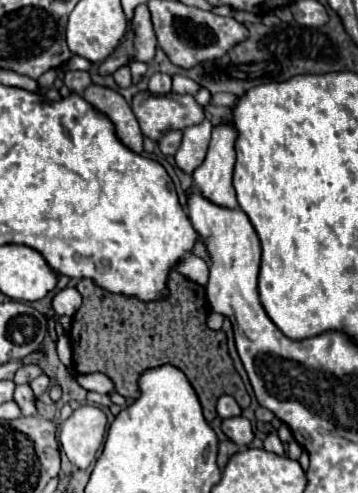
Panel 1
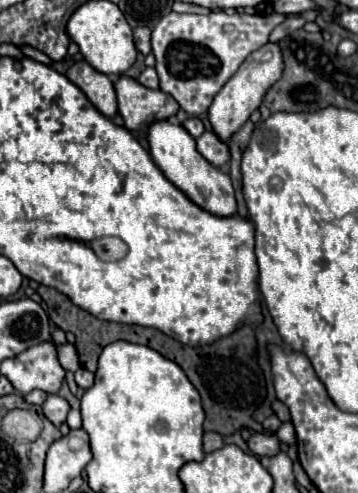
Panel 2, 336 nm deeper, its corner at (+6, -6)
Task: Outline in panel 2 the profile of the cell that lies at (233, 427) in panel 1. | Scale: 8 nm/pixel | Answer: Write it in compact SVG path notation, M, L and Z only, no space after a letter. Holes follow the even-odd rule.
M255 434L255 436L251 436L251 440L247 444L255 456L275 456L281 450L281 442L275 434L273 436Z

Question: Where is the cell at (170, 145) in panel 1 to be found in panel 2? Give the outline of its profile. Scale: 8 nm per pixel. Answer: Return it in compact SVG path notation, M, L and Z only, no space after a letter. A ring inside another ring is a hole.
M187 118L187 120L183 122L183 126L187 128L187 132L189 132L193 138L199 138L199 136L205 132L205 126L203 126L203 122L201 122L199 118Z

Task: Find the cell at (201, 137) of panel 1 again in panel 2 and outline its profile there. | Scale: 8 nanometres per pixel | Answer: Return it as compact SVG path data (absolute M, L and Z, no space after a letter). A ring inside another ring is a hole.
M205 132L201 138L197 138L197 150L213 164L213 166L225 166L231 160L231 152L227 142L223 142L215 132Z

